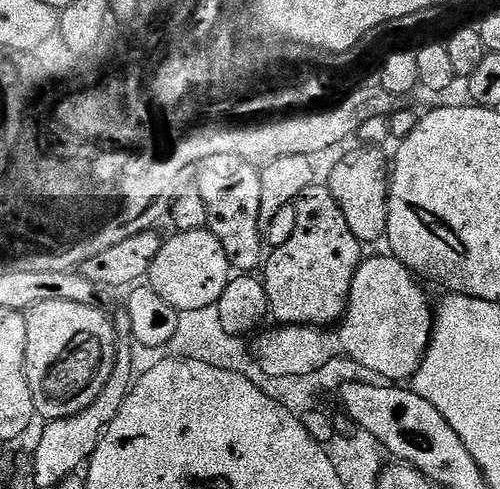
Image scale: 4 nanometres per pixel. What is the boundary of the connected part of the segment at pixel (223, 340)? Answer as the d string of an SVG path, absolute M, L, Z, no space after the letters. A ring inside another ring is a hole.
M216 305L207 306L205 309L194 309L183 311L180 314L178 326L175 329L174 337L171 339L169 352L180 359L200 361L203 364L211 365L216 369L224 369L226 372L238 373L245 377L252 385L257 386L258 391L263 393L270 400L282 405L292 415L303 417L306 412L315 408L316 395L322 391L337 392L348 383L356 382L362 384L378 385L379 387L391 386L392 381L382 376L382 373L375 373L372 369L358 364L352 358L332 358L322 365L322 368L314 373L304 375L287 375L286 377L270 377L263 372L258 365L255 354L248 345L245 338L230 336L220 322Z

